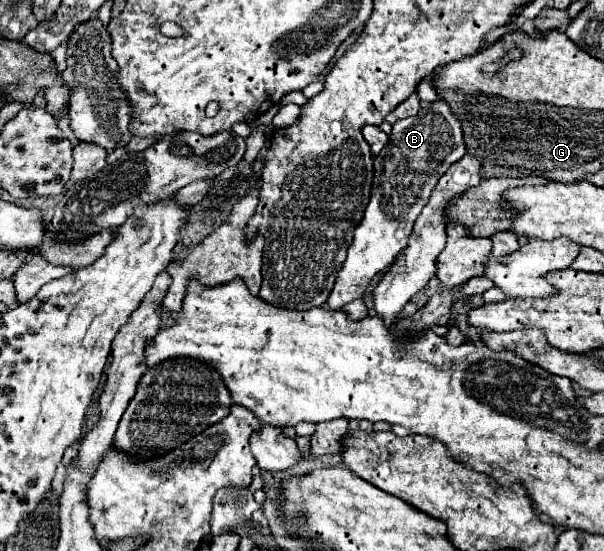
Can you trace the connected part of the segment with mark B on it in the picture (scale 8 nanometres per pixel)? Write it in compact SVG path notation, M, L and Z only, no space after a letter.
M437 99L427 109L421 109L415 117L401 119L393 125L389 133L389 143L375 157L375 179L371 189L371 201L365 209L363 221L359 223L353 243L347 251L347 259L337 273L335 287L325 303L327 309L341 309L343 305L361 299L367 291L371 279L387 269L401 249L405 249L407 239L413 231L413 223L421 213L421 207L429 201L437 179L449 169L451 163L467 153L461 125L451 113L445 101Z

